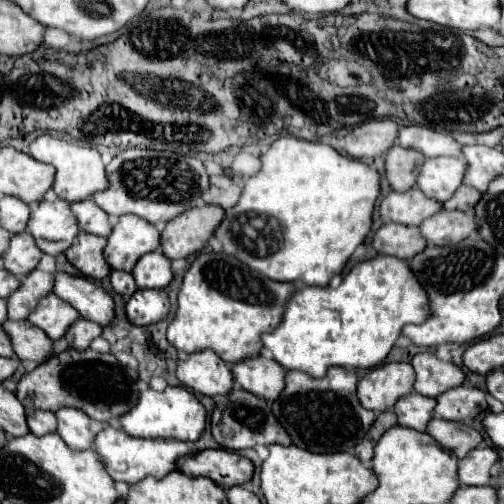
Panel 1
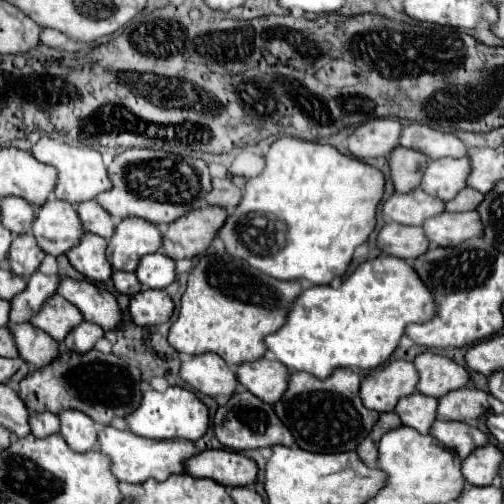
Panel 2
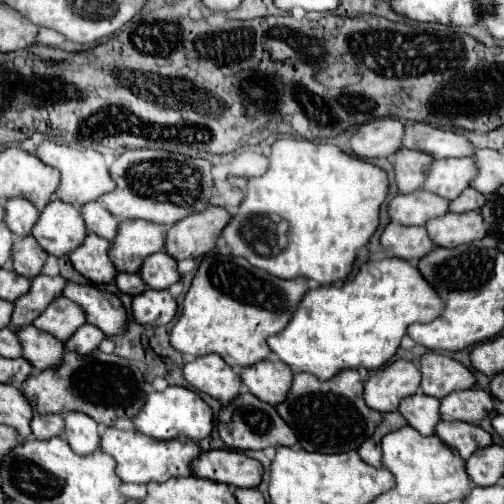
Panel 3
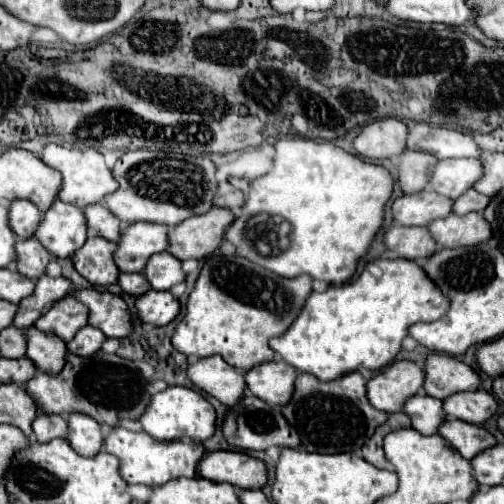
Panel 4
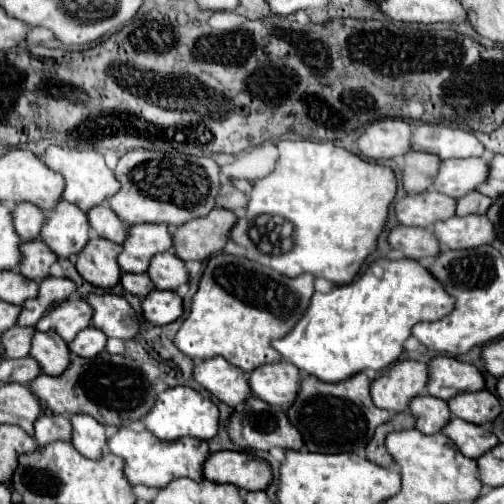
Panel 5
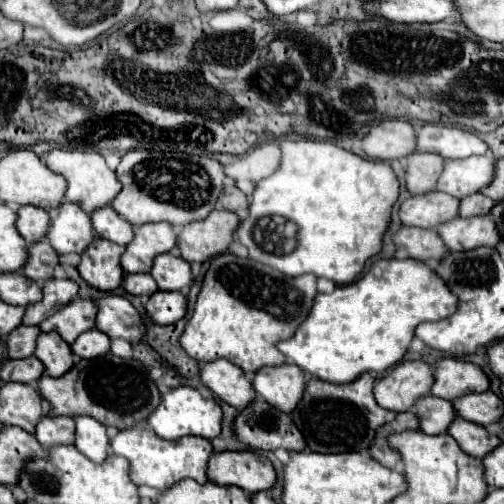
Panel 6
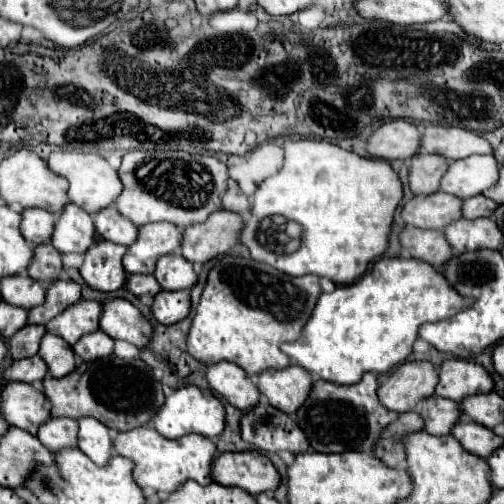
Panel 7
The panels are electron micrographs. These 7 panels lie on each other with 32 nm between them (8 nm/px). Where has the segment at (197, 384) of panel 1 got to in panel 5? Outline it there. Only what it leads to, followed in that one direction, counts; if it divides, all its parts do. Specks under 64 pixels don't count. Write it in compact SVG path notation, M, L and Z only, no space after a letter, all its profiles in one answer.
M220 356L198 362L194 366L194 378L206 390L210 390L218 400L226 402L232 408L236 408L238 404L244 404L244 400L252 396L246 374L240 368L228 364Z

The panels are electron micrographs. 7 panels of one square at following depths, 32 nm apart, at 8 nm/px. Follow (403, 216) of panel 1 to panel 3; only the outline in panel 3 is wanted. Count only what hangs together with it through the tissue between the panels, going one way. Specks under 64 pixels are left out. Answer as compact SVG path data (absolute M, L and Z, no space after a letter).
M416 190L412 194L398 194L388 204L388 214L392 222L400 222L404 226L424 226L428 220L448 214L448 204L450 200L432 192Z

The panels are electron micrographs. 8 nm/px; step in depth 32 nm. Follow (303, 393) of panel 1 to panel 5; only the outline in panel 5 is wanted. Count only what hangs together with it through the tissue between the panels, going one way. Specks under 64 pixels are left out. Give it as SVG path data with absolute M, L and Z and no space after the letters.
M362 372L344 382L322 382L316 376L302 380L302 390L294 406L286 412L290 422L300 430L304 444L310 452L356 452L372 440L374 430L392 418L392 412L380 410L372 404L370 378Z

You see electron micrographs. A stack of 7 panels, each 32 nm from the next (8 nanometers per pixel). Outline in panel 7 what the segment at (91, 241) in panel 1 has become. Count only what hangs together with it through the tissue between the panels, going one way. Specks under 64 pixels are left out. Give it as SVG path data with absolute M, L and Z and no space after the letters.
M98 240L84 254L84 264L80 274L84 282L100 292L116 292L126 284L126 270L122 266L122 256L126 246L112 244L108 240Z

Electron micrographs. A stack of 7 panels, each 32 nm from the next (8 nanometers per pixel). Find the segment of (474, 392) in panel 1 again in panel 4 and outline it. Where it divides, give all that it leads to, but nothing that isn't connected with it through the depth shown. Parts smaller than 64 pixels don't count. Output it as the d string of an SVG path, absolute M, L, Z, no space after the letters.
M486 390L476 392L460 392L452 394L444 400L444 410L448 414L448 420L464 420L470 424L484 424L492 416L498 414L500 404L496 398Z

